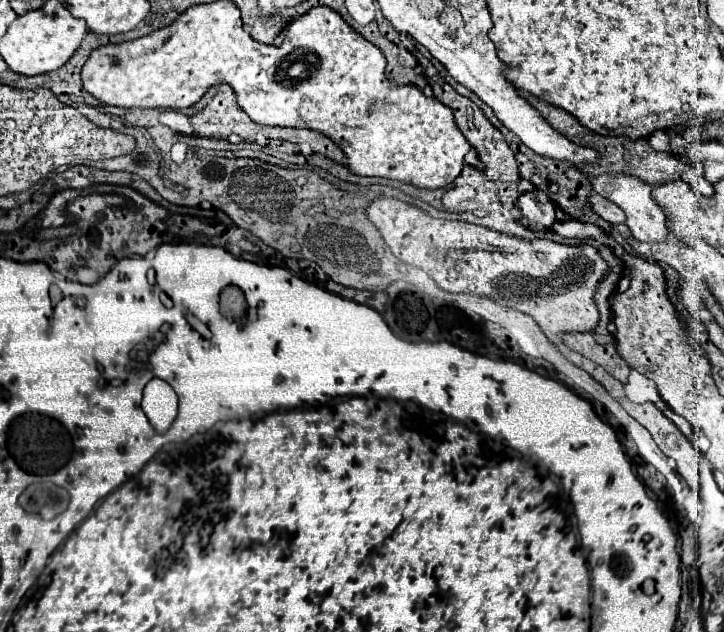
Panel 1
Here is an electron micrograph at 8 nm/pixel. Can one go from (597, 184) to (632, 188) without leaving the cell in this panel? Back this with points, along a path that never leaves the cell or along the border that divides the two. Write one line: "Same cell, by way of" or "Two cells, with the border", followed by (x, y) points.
Same cell, by way of (615, 181)

